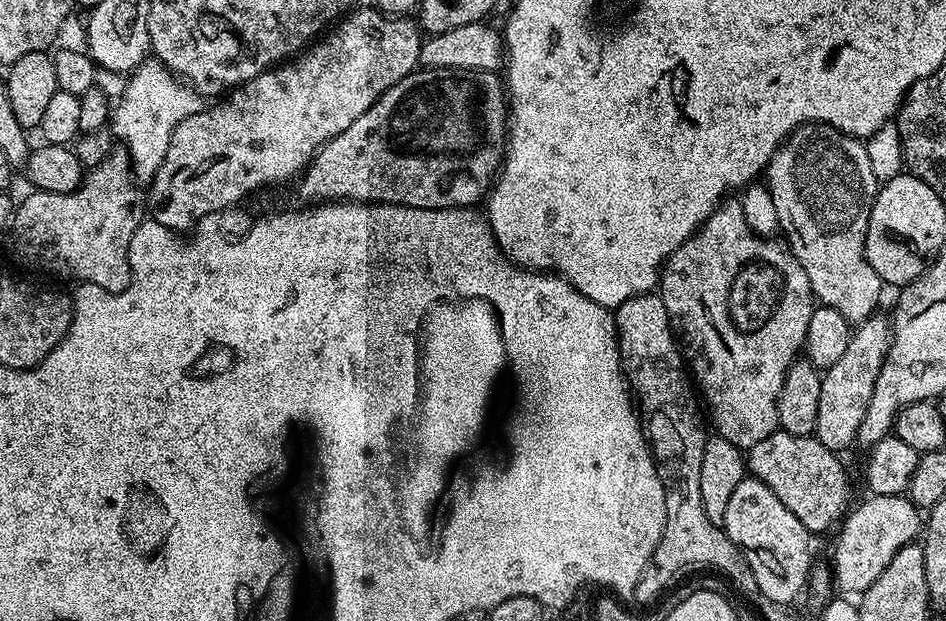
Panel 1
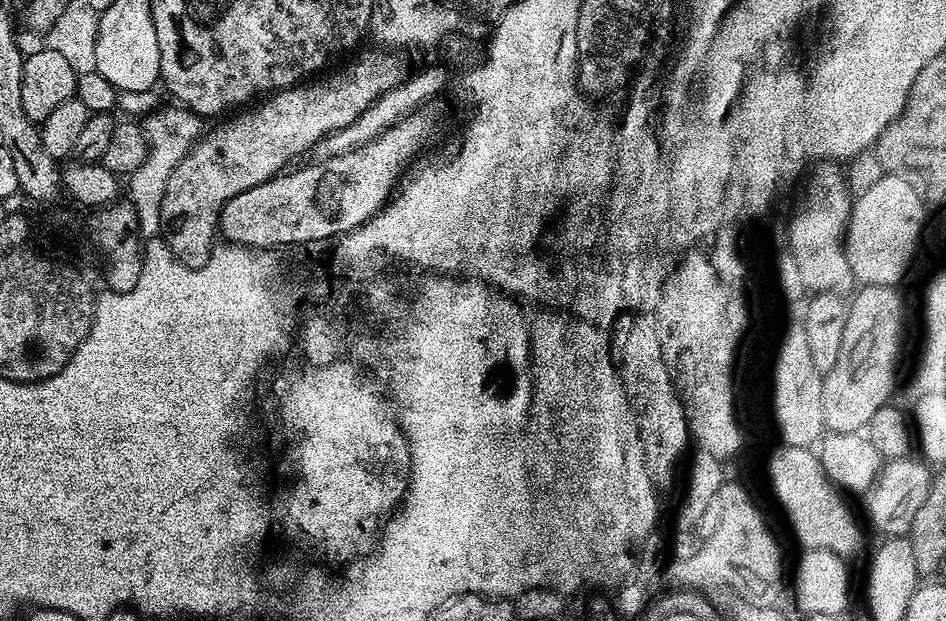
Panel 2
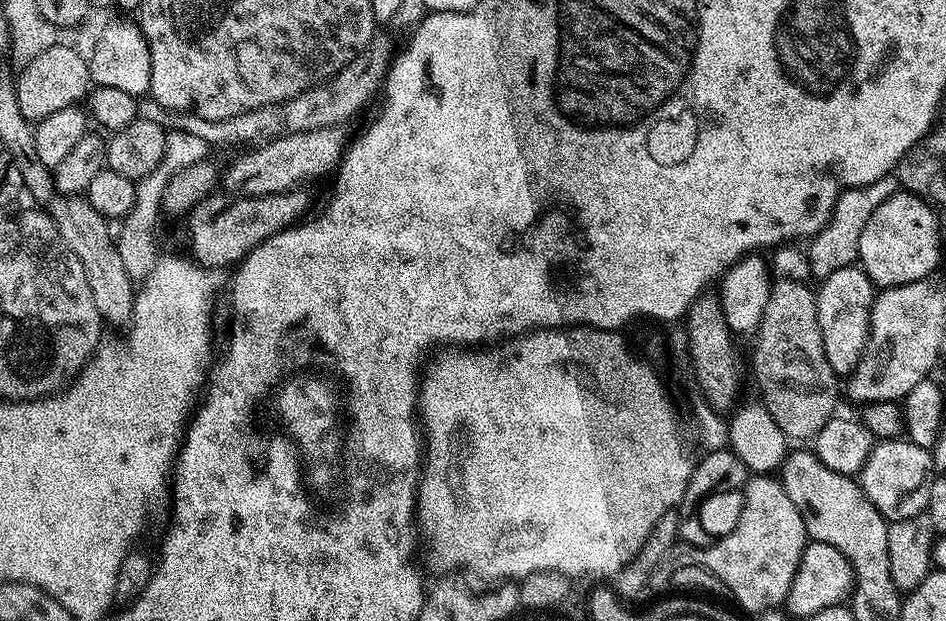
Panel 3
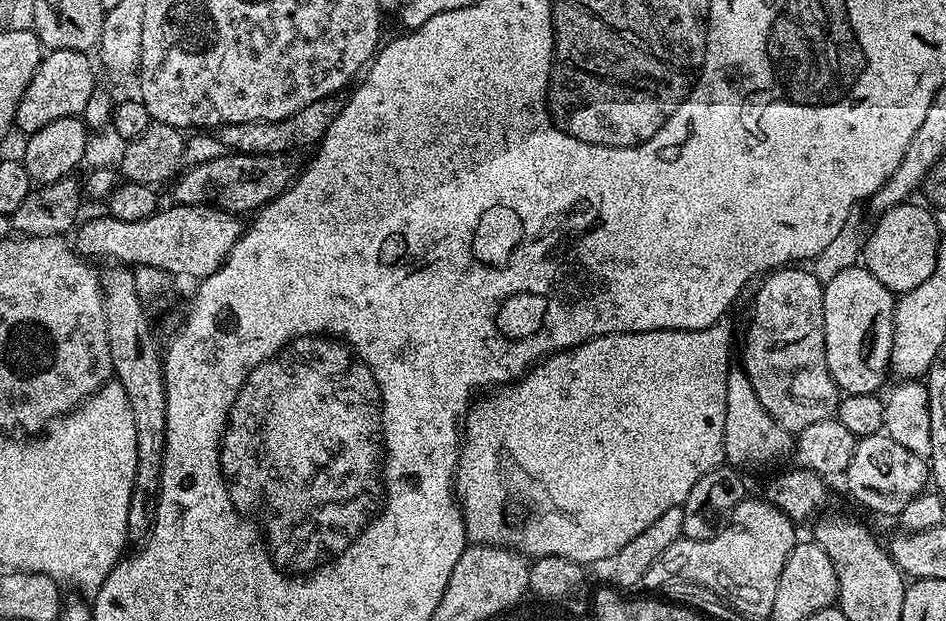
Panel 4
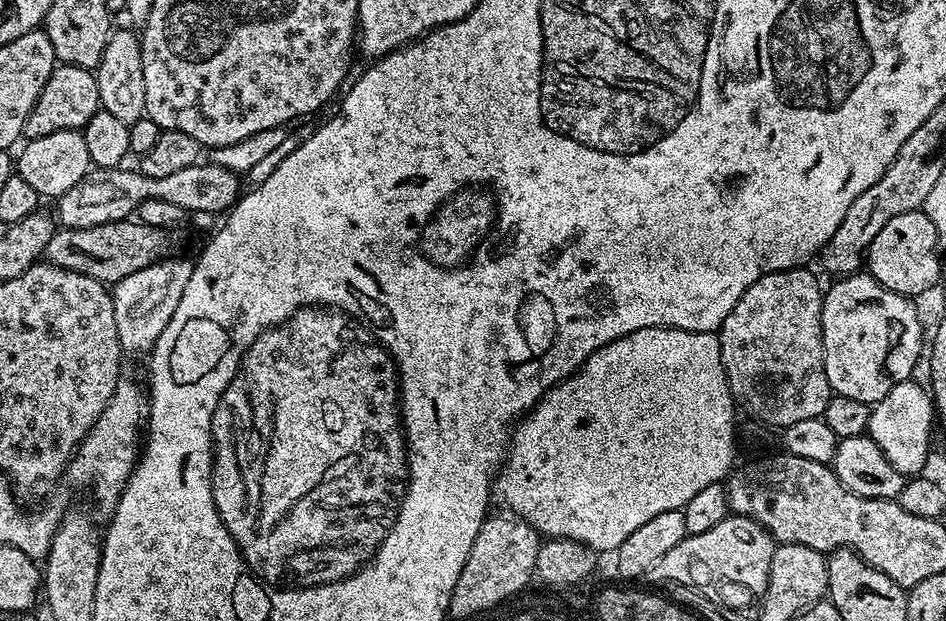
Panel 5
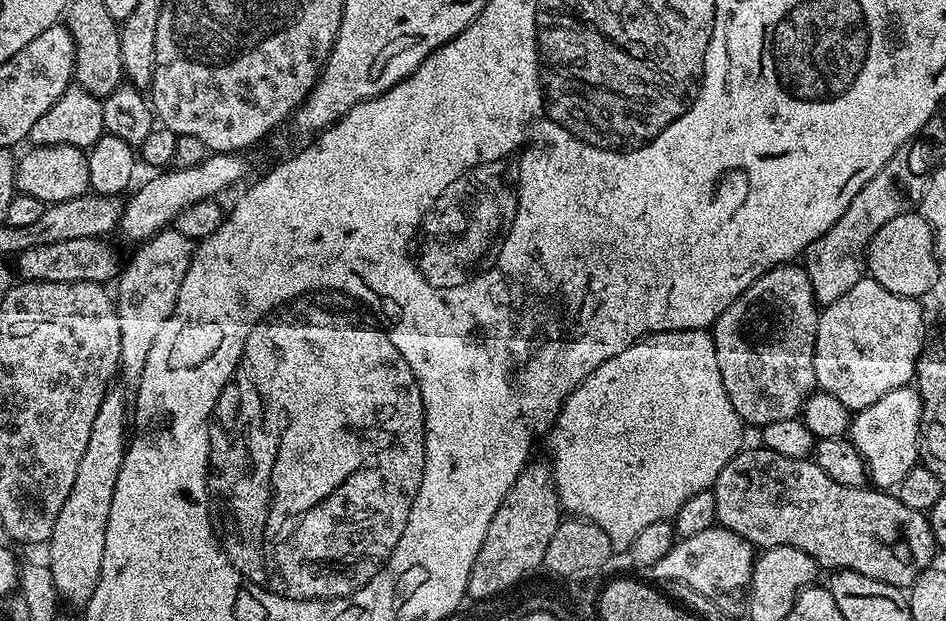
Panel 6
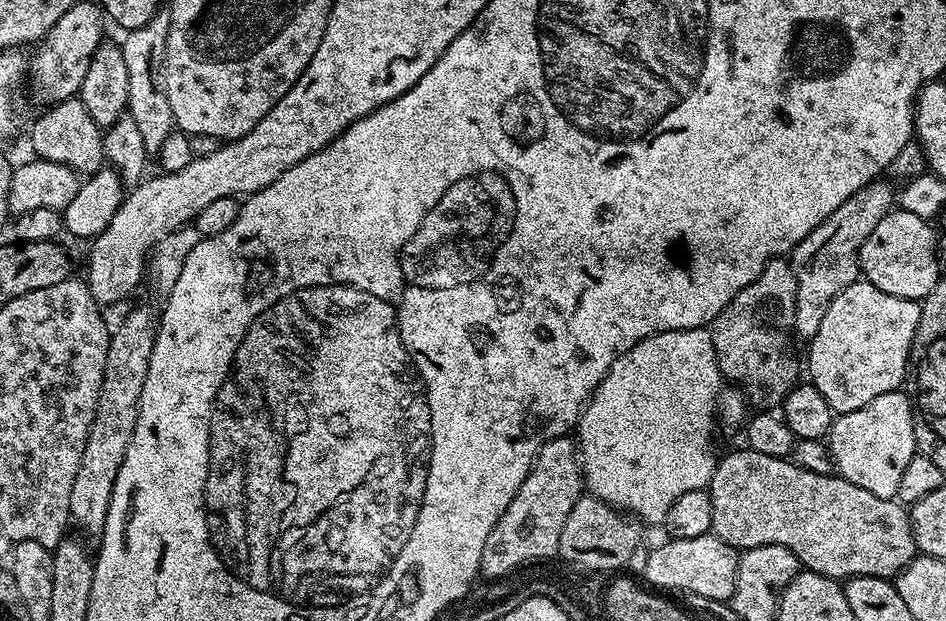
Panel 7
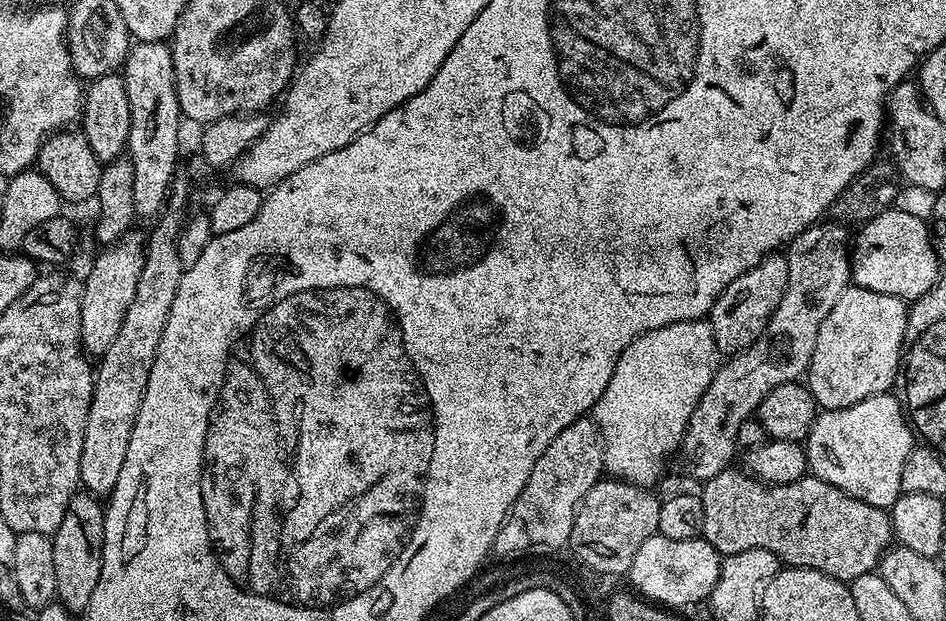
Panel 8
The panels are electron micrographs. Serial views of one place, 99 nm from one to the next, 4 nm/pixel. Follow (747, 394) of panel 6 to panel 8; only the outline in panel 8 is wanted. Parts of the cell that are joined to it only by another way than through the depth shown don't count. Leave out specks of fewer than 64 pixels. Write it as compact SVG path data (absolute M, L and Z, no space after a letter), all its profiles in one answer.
M769 254L758 266L746 270L714 302L710 313L710 323L717 353L735 354L744 352L764 333L774 310L782 302L782 294L788 289L788 257L784 254Z

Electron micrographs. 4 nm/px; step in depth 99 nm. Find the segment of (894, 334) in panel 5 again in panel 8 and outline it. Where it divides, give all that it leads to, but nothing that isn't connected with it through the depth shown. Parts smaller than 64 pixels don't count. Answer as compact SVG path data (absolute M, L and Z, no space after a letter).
M855 286L844 291L818 330L814 358L806 373L806 386L821 409L849 408L891 389L902 368L909 313L909 305L897 296Z

